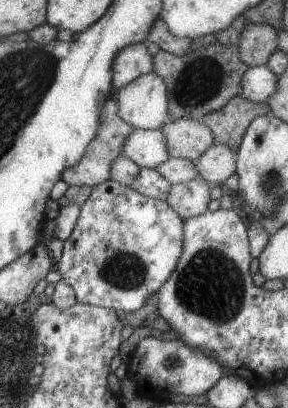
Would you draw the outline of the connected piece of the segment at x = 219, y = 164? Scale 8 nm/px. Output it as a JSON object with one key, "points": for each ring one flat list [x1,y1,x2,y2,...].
{"points":[[215,144,194,162,199,179,212,186,224,186,225,181,236,173,235,153,227,145]]}

